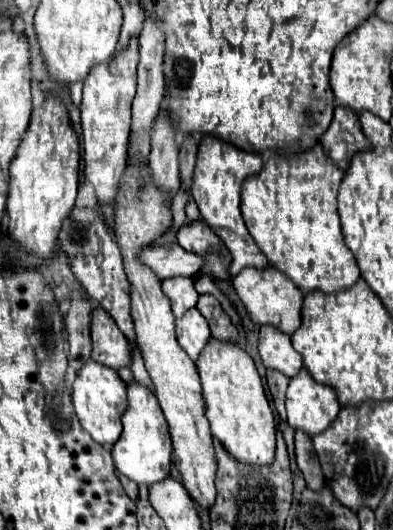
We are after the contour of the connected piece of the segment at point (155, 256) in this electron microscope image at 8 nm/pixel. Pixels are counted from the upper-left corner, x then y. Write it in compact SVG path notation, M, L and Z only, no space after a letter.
M170 242L164 246L150 246L142 252L142 262L150 266L160 280L172 276L196 276L204 264L200 256L186 252L178 242Z

